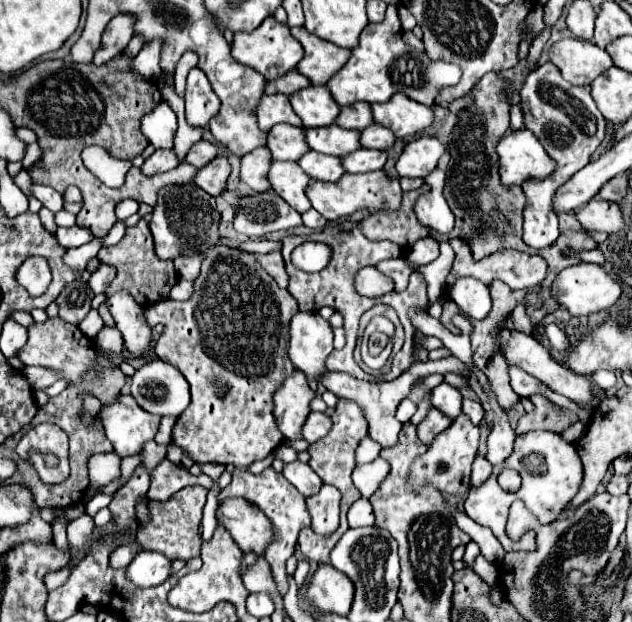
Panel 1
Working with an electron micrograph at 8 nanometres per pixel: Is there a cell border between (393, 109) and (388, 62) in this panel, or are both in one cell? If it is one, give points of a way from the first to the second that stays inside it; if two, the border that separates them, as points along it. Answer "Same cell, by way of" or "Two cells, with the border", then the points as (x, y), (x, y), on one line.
Two cells, with the border (371, 105), (373, 103), (387, 102), (395, 93), (402, 93), (420, 104), (431, 107)

